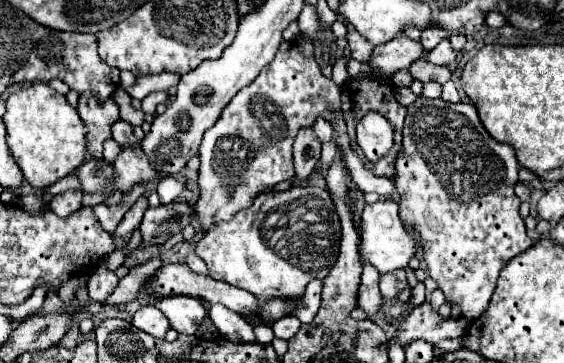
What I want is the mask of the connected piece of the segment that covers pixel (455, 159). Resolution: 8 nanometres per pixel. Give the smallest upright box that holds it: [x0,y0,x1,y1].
[394,97,532,321]

